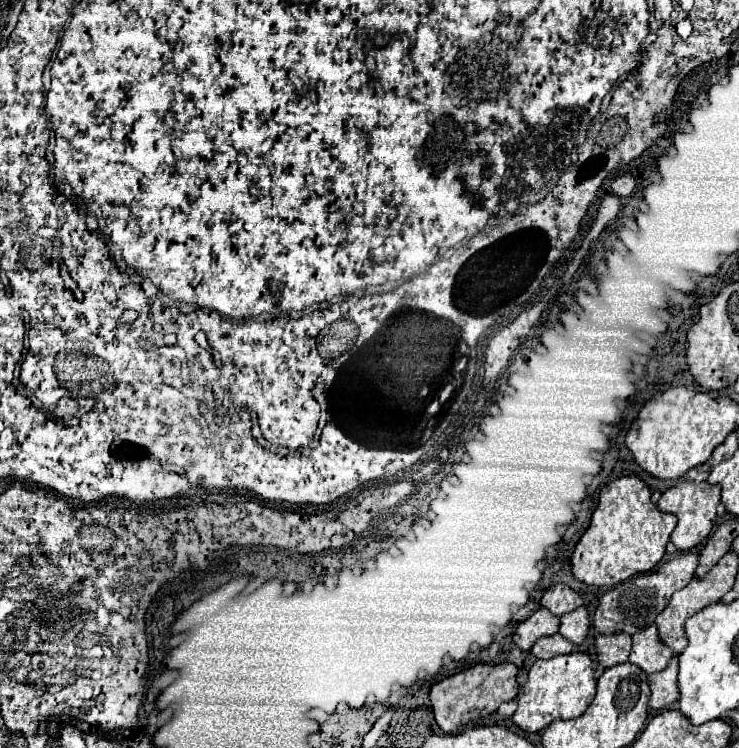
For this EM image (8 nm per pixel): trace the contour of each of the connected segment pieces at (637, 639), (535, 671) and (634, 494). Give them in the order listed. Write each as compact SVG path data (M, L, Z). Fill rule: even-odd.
M656 624L648 626L642 632L636 632L632 636L632 652L630 662L640 666L644 672L652 674L658 670L664 670L672 658L672 650L660 640L656 632Z
M572 652L548 660L536 660L528 672L528 682L518 694L518 708L512 720L526 732L540 732L556 718L578 718L586 712L596 692L594 666L588 652Z
M636 474L614 478L600 490L592 522L572 552L570 562L576 580L590 586L614 586L634 574L652 570L662 560L676 516L660 512L650 496L648 484Z

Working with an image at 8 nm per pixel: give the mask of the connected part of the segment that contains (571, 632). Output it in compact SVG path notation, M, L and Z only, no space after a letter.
M580 606L560 618L560 634L574 644L584 642L588 628L590 628L590 614L588 614L586 606Z

